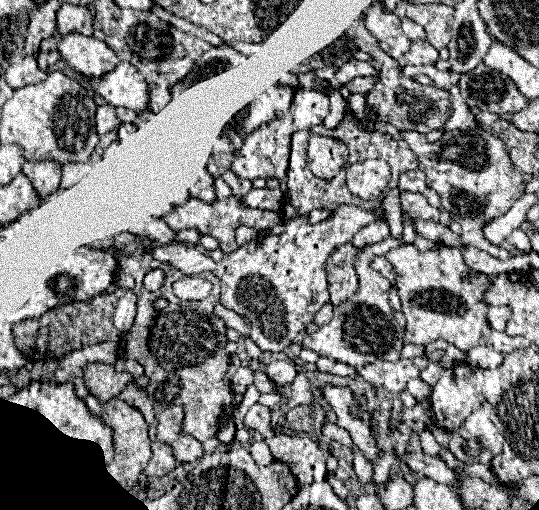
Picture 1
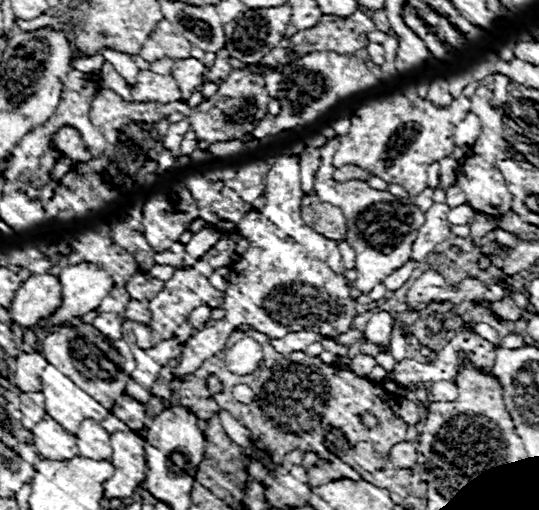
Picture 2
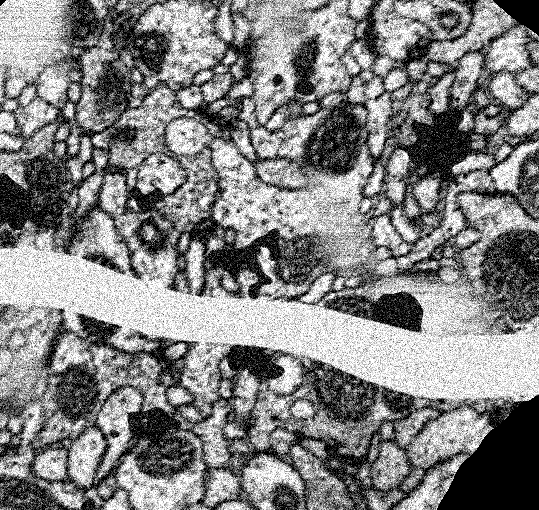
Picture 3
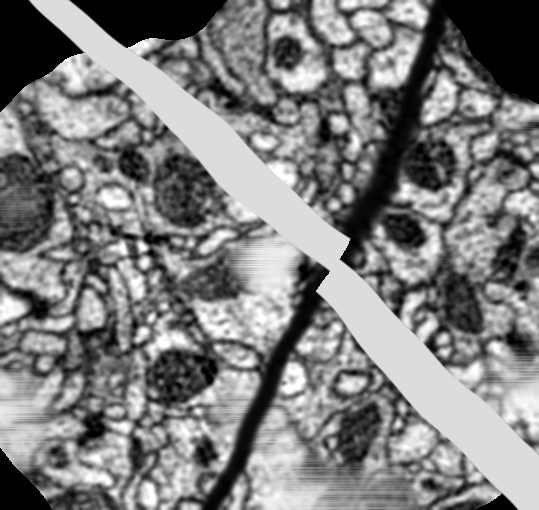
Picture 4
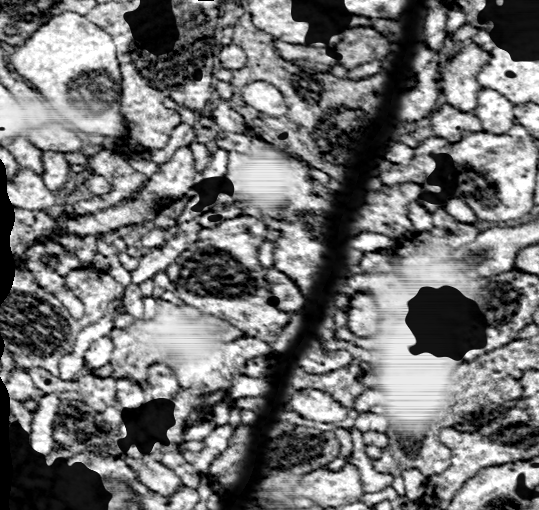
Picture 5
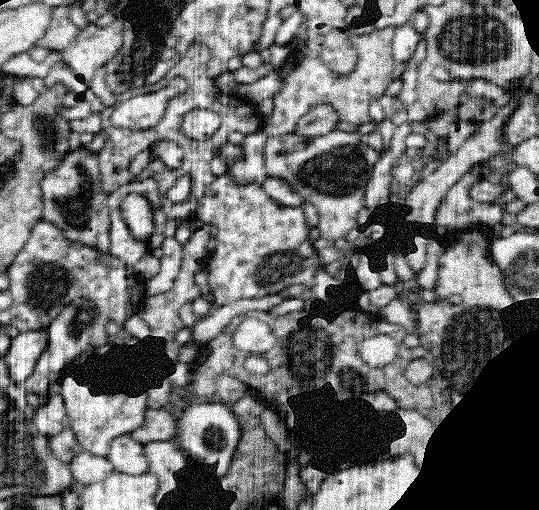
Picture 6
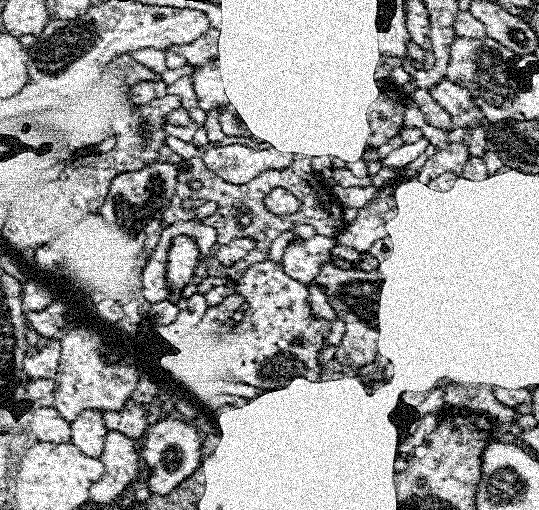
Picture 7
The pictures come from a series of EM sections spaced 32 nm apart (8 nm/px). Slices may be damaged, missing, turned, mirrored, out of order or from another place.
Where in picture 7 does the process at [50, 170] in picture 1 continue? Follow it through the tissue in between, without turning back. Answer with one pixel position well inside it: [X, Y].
[132, 420]

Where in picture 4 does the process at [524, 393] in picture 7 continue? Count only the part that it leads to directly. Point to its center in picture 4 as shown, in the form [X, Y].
[43, 367]

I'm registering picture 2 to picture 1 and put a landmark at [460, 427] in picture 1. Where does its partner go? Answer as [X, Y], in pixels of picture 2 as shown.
[511, 200]

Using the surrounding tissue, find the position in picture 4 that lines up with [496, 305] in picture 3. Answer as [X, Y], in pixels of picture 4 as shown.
[42, 177]

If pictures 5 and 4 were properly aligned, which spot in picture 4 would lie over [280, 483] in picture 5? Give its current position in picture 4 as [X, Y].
[376, 465]

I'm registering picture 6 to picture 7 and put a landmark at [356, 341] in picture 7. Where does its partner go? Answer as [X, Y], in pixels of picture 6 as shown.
[330, 215]

